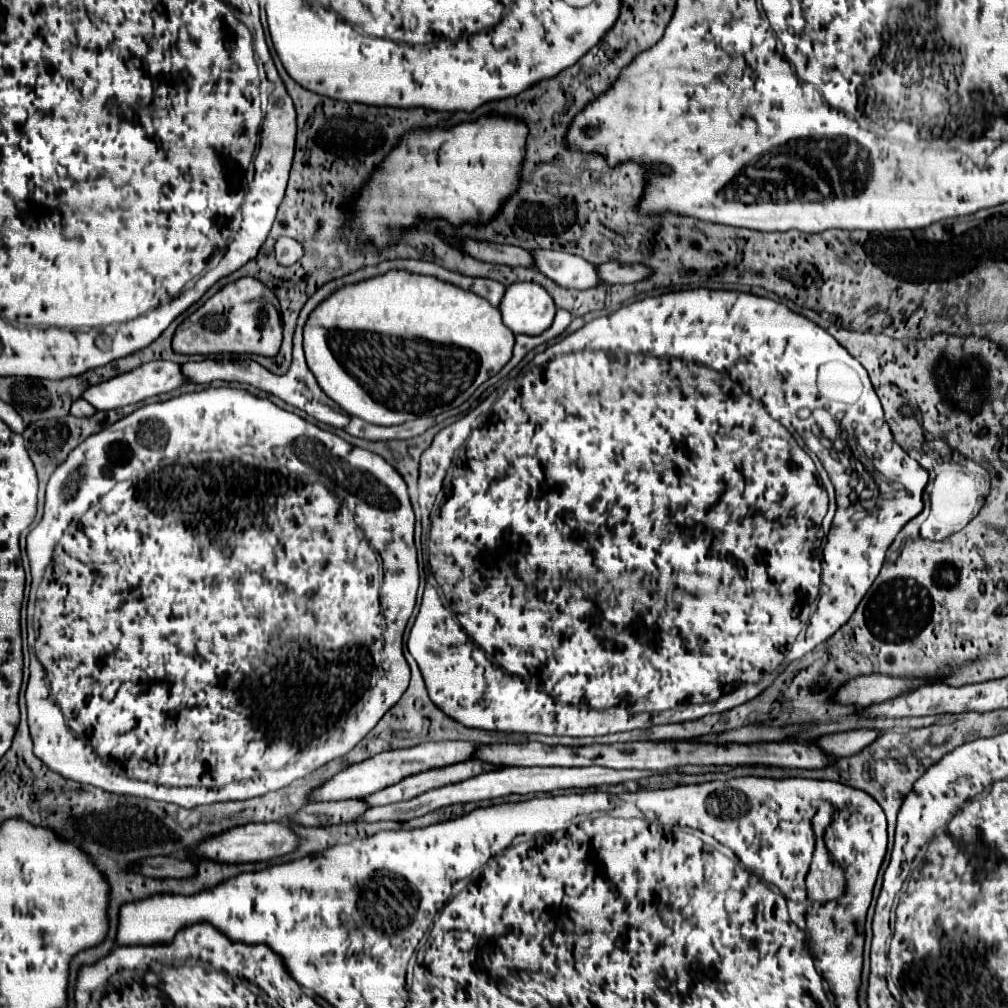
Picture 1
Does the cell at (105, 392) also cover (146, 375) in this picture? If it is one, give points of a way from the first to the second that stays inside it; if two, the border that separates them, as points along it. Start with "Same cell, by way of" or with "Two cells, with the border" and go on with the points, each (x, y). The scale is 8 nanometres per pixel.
Same cell, by way of (125, 382)

